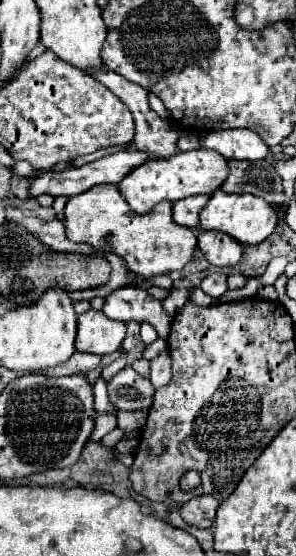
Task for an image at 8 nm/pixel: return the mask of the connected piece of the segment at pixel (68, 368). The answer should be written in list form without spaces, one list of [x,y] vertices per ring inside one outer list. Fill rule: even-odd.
[[[75,351],[71,355],[71,359],[63,365],[57,365],[57,367],[51,367],[51,369],[43,369],[39,373],[47,375],[47,377],[63,377],[63,375],[75,375],[75,373],[87,373],[89,369],[95,369],[99,365],[101,357],[95,357],[91,353],[79,353]]]

